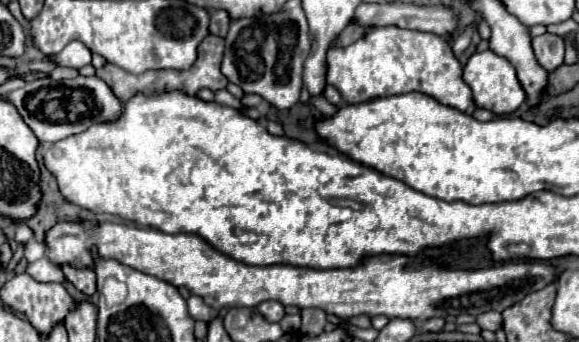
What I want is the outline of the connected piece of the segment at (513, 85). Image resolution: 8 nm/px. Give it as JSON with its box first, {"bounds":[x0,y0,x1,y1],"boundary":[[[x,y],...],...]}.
{"bounds":[463,49,527,115],"boundary":[[[487,49],[483,53],[475,53],[467,61],[467,65],[463,69],[463,79],[465,79],[465,83],[473,91],[475,105],[481,107],[481,109],[493,111],[495,115],[509,115],[509,113],[513,113],[527,99],[525,89],[521,87],[517,75],[515,75],[513,65],[505,57],[495,55],[491,49]]]}

